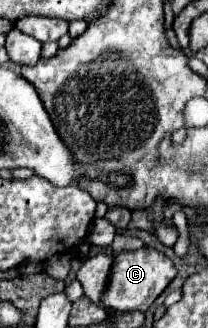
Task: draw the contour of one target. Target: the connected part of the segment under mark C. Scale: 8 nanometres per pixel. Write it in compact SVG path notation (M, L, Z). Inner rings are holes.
M153 248L121 252L115 256L109 286L103 294L103 306L113 312L131 312L131 310L145 312L155 302L155 298L167 288L167 284L175 278L175 274L177 274L175 264L163 252L157 252Z

